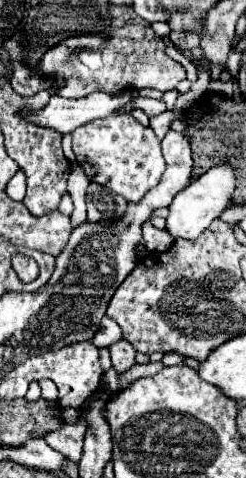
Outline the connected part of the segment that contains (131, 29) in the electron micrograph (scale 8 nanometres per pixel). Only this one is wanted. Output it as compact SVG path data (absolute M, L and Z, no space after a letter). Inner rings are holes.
M129 23L121 29L117 27L107 27L101 33L95 35L77 35L77 43L85 43L85 51L73 53L73 57L77 55L79 61L69 61L69 45L73 45L71 37L61 41L59 45L55 45L53 49L49 49L41 63L39 69L43 73L55 69L55 65L65 65L65 75L57 75L63 77L63 85L57 87L57 93L69 99L79 99L85 97L93 91L105 91L105 93L119 93L119 91L135 91L135 89L143 89L143 87L151 87L157 89L161 93L171 91L177 87L179 81L185 79L185 69L173 61L167 53L165 53L165 43L161 37L157 37L153 33L153 29L149 25L143 23ZM83 37L83 41L81 41ZM101 47L101 57L99 53L91 55L91 51L99 51ZM69 61L69 65L67 65Z

